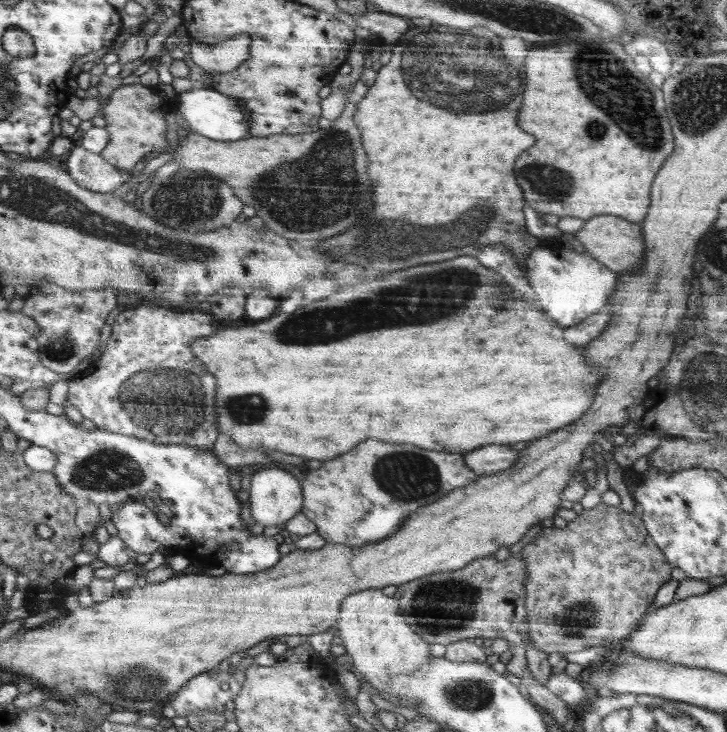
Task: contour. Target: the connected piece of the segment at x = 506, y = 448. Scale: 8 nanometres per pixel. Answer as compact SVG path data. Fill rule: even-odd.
M490 445L463 453L467 468L479 476L508 471L518 459L520 451L510 445Z

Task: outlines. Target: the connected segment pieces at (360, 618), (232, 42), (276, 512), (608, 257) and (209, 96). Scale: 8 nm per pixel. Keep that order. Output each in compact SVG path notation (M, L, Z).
M366 589L348 595L340 611L335 629L342 638L342 646L352 657L356 673L378 692L387 692L391 676L413 674L432 662L430 646L410 629L405 616L398 609L399 600L387 596L382 589Z
M244 33L218 44L200 44L192 42L192 60L207 72L222 72L234 70L249 57L250 35Z
M280 468L256 472L249 488L250 514L264 528L286 524L300 513L300 484Z
M613 215L594 216L584 222L584 226L576 232L575 237L584 245L586 254L608 270L620 274L643 267L647 244L640 223L632 223Z
M195 86L192 90L177 95L176 99L180 103L180 113L196 133L224 142L247 139L251 134L251 124L248 123L250 111L244 107L243 101L224 95L214 87Z

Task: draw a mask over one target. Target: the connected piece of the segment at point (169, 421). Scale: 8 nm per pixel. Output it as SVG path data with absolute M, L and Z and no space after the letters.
M155 303L140 305L119 314L105 351L91 367L72 378L69 383L69 402L92 420L98 429L119 432L150 440L156 444L179 444L214 450L220 438L216 422L216 378L208 372L202 360L192 350L194 340L214 336L218 332L213 315L207 307L187 310Z

